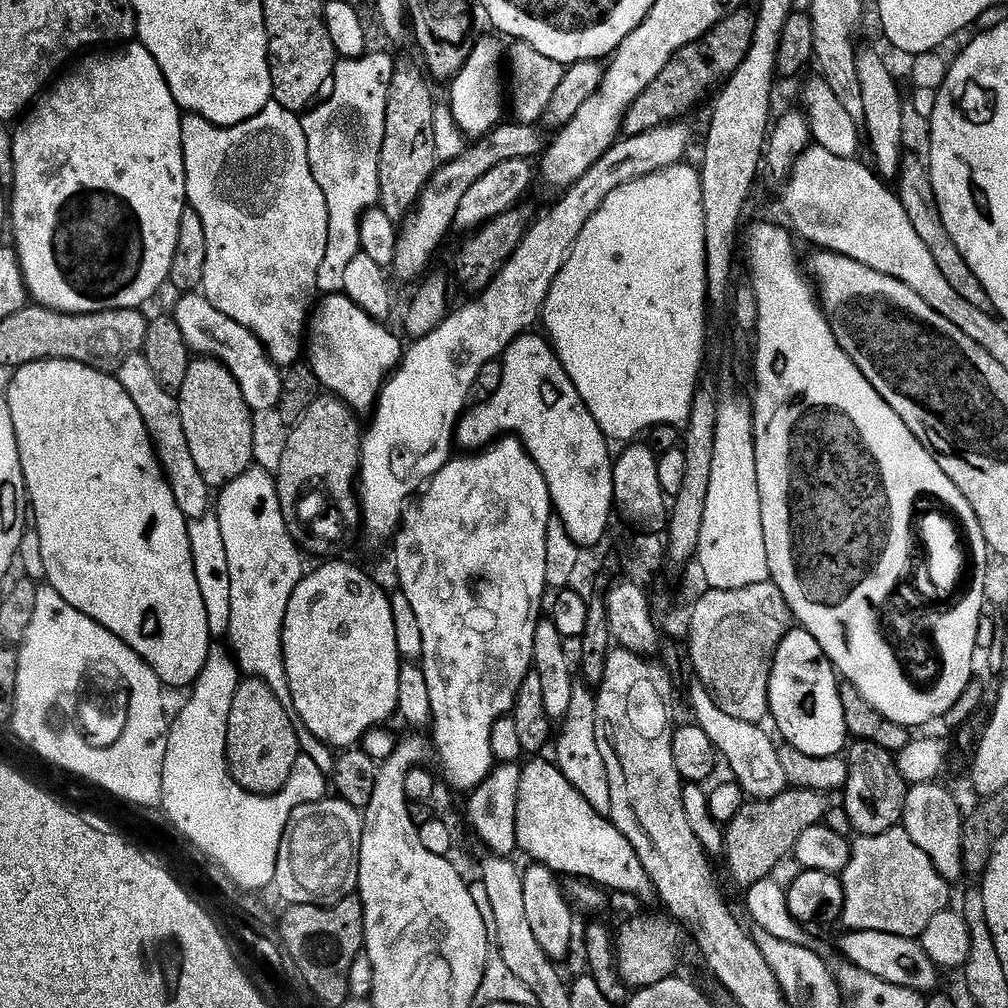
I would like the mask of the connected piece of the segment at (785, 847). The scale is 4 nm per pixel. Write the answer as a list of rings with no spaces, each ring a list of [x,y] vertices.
[[[788,786],[769,800],[745,802],[732,815],[732,819],[723,825],[722,860],[728,867],[729,878],[736,884],[747,886],[756,880],[771,877],[775,873],[772,871],[775,870],[776,863],[793,851],[802,830],[823,821],[830,807],[828,800],[825,793]]]

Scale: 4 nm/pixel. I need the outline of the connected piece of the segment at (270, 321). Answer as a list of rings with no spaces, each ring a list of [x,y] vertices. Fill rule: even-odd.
[[[269,102],[258,114],[223,128],[190,112],[180,117],[180,137],[186,204],[196,211],[206,234],[203,296],[222,314],[254,333],[278,366],[297,363],[314,304],[312,296],[317,295],[318,262],[326,250],[326,198],[310,174],[300,116]]]

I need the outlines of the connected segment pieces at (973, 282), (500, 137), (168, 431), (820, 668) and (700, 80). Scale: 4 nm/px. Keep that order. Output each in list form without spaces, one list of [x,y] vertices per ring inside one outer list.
[[[901,151],[898,170],[894,177],[894,191],[898,202],[902,202],[902,210],[906,210],[906,218],[910,218],[910,226],[914,226],[914,231],[918,234],[918,238],[922,238],[926,250],[930,250],[934,263],[946,278],[947,284],[961,298],[966,298],[970,306],[978,306],[978,310],[991,313],[992,303],[986,290],[982,290],[982,282],[978,282],[978,278],[974,278],[974,270],[966,266],[966,258],[962,258],[958,246],[954,246],[954,238],[950,238],[946,230],[946,222],[942,222],[942,214],[938,214],[938,200],[934,198],[934,186],[930,182],[927,164],[919,161],[914,154]]]
[[[501,122],[496,125],[496,127],[491,128],[489,132],[485,132],[483,136],[479,137],[475,142],[469,143],[472,144],[469,148],[465,147],[459,154],[452,157],[451,160],[445,160],[443,163],[439,165],[435,169],[435,172],[428,178],[428,181],[424,184],[424,188],[420,192],[420,196],[417,197],[414,207],[412,208],[410,214],[404,217],[402,223],[399,225],[397,234],[396,234],[396,249],[394,250],[394,256],[392,263],[390,265],[391,271],[394,273],[396,271],[396,276],[400,280],[412,280],[415,281],[417,278],[423,277],[425,275],[426,269],[424,267],[428,264],[428,259],[431,258],[432,254],[436,250],[436,246],[439,244],[440,239],[443,238],[444,235],[447,234],[448,228],[451,229],[453,227],[452,219],[454,218],[454,214],[458,210],[458,202],[462,202],[462,194],[466,194],[466,190],[470,190],[470,186],[474,184],[486,172],[486,170],[490,170],[490,166],[494,166],[498,162],[502,162],[503,160],[509,160],[510,158],[518,158],[519,156],[523,156],[525,158],[536,158],[539,157],[540,153],[544,151],[546,147],[546,136],[543,136],[542,133],[539,132],[539,127],[536,124],[518,124],[515,122]]]
[[[143,351],[122,358],[114,375],[122,390],[130,394],[134,406],[138,406],[138,414],[142,414],[142,422],[152,440],[152,449],[156,451],[156,460],[164,471],[170,494],[174,494],[174,502],[178,502],[178,510],[182,510],[187,521],[203,516],[210,508],[210,489],[206,482],[202,482],[202,474],[198,474],[198,466],[194,466],[194,457],[190,455],[190,446],[186,446],[186,430],[182,430],[182,418],[178,418],[175,395],[164,388],[158,378],[154,378]]]
[[[802,627],[789,628],[772,655],[768,678],[768,716],[780,731],[779,739],[802,750],[802,754],[835,756],[845,747],[848,731],[842,718],[842,698],[838,698],[838,673],[826,658],[822,646],[818,646],[816,639]]]
[[[751,11],[729,12],[727,16],[720,17],[709,32],[703,32],[699,38],[679,48],[670,62],[658,70],[654,82],[650,82],[650,86],[646,86],[634,98],[634,102],[630,102],[620,123],[621,133],[624,136],[642,134],[659,124],[671,124],[684,118],[708,91],[711,93],[740,65],[752,41],[755,26],[756,21]]]

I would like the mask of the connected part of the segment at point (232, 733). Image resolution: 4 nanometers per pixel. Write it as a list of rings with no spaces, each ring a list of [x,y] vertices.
[[[256,676],[241,679],[234,690],[226,722],[228,769],[238,786],[257,794],[279,793],[286,778],[290,778],[297,756],[301,755],[293,721],[289,709],[275,696],[266,681]]]

